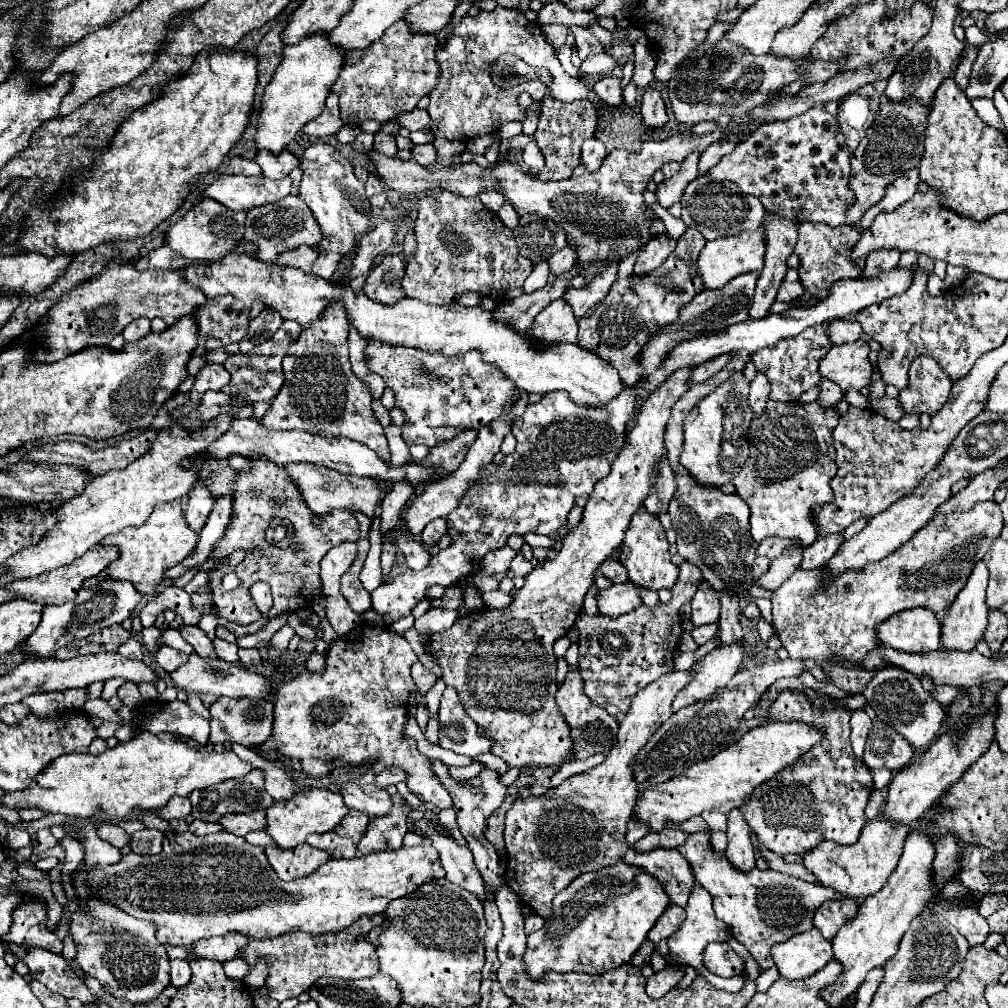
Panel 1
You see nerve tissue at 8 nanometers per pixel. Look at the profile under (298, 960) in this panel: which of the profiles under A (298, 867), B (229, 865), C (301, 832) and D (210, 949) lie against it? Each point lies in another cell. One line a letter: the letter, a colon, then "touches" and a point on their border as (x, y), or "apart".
A: apart
B: touches (316, 935)
C: apart
D: touches (242, 948)

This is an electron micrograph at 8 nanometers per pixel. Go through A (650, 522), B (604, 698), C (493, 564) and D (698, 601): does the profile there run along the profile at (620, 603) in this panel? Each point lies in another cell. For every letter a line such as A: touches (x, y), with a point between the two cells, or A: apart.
A: touches (636, 583)
B: touches (622, 614)
C: apart
D: apart

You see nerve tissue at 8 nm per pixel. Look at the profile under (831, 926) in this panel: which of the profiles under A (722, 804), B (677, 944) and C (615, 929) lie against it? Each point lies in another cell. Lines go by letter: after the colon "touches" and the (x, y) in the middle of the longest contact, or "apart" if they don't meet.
A: apart
B: apart
C: apart

